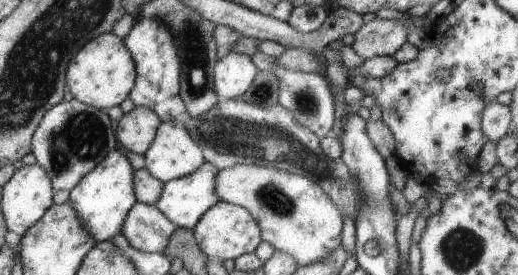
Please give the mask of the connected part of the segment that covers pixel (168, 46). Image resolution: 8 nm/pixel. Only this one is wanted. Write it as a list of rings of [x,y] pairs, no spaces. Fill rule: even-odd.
[[[140,16],[123,40],[136,65],[136,80],[128,98],[136,106],[152,109],[162,122],[186,115],[180,94],[181,60],[171,30],[159,18]]]

